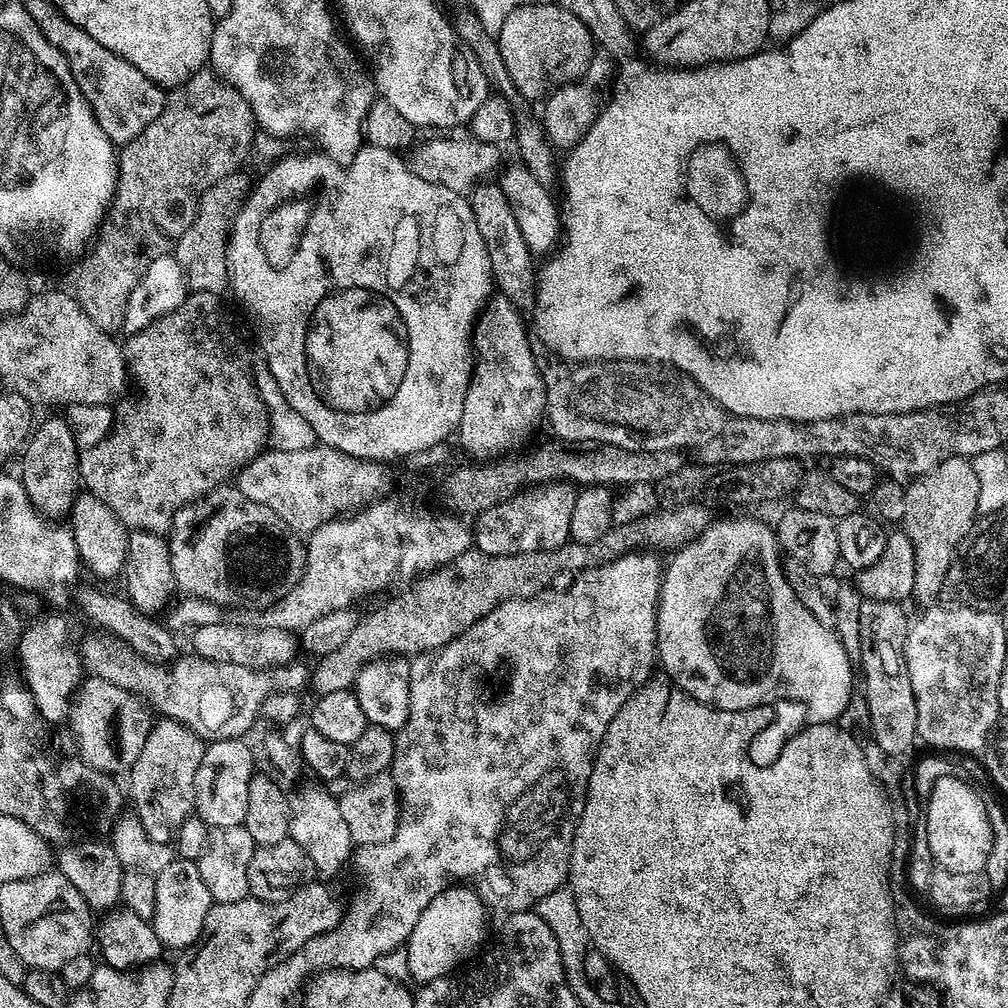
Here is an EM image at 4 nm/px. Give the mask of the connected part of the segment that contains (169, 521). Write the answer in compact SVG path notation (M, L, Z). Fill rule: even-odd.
M189 291L182 306L178 306L170 314L150 322L150 326L131 333L127 337L128 341L123 341L122 353L126 372L131 383L132 380L136 383L136 388L140 393L133 400L122 401L116 408L116 414L114 410L114 423L107 435L104 435L94 446L80 452L80 483L87 491L102 498L102 502L106 502L106 506L110 510L114 510L114 514L129 530L157 534L167 533L171 529L177 513L183 512L185 508L205 499L209 494L224 486L220 484L226 483L228 479L231 481L241 469L247 467L253 459L265 451L268 444L266 442L270 440L270 413L253 376L254 352L248 349L243 334L236 329L236 324L232 321L227 306L220 299L221 297L214 292Z

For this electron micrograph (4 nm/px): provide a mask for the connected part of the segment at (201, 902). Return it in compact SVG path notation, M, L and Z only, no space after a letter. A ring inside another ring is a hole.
M174 858L170 866L155 873L155 877L154 914L150 921L152 929L158 934L165 949L186 949L202 934L206 914L214 903L210 890L206 890L206 882L202 882L202 874L198 874L198 866L194 860Z

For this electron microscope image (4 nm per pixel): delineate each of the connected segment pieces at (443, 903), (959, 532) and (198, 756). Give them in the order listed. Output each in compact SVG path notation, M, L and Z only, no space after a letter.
M453 886L439 892L430 906L422 910L406 945L411 979L420 980L421 985L445 979L463 965L460 964L463 960L470 959L472 955L475 957L481 951L480 943L488 928L488 915L489 909L471 886Z
M955 456L930 470L926 474L915 477L903 489L902 515L904 514L904 525L902 531L908 538L912 550L912 596L923 606L932 606L945 591L944 579L950 570L952 560L956 556L964 536L971 530L974 517L977 515L976 502L978 498L978 480L974 478L974 470L969 459Z
M160 718L149 728L146 742L135 753L131 807L155 840L169 841L184 819L193 815L194 774L198 774L205 747L205 741L182 722Z

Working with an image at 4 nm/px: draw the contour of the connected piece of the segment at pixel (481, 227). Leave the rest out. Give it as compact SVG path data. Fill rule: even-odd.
M490 182L471 193L470 203L478 230L482 233L482 242L486 242L486 254L490 258L495 287L511 302L513 308L535 309L538 304L538 268L532 265L534 253L526 246L526 240L518 230L518 222L514 222L506 194L502 194L499 186Z

